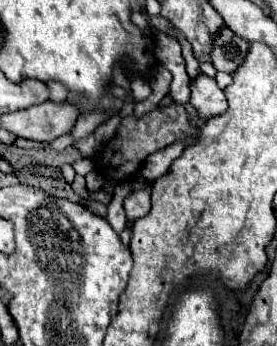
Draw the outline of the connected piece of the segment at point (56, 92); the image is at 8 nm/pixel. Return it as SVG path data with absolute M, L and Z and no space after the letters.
M49 82L49 100L59 104L59 102L65 102L69 96L67 96L67 90L63 88L63 84L59 82Z

